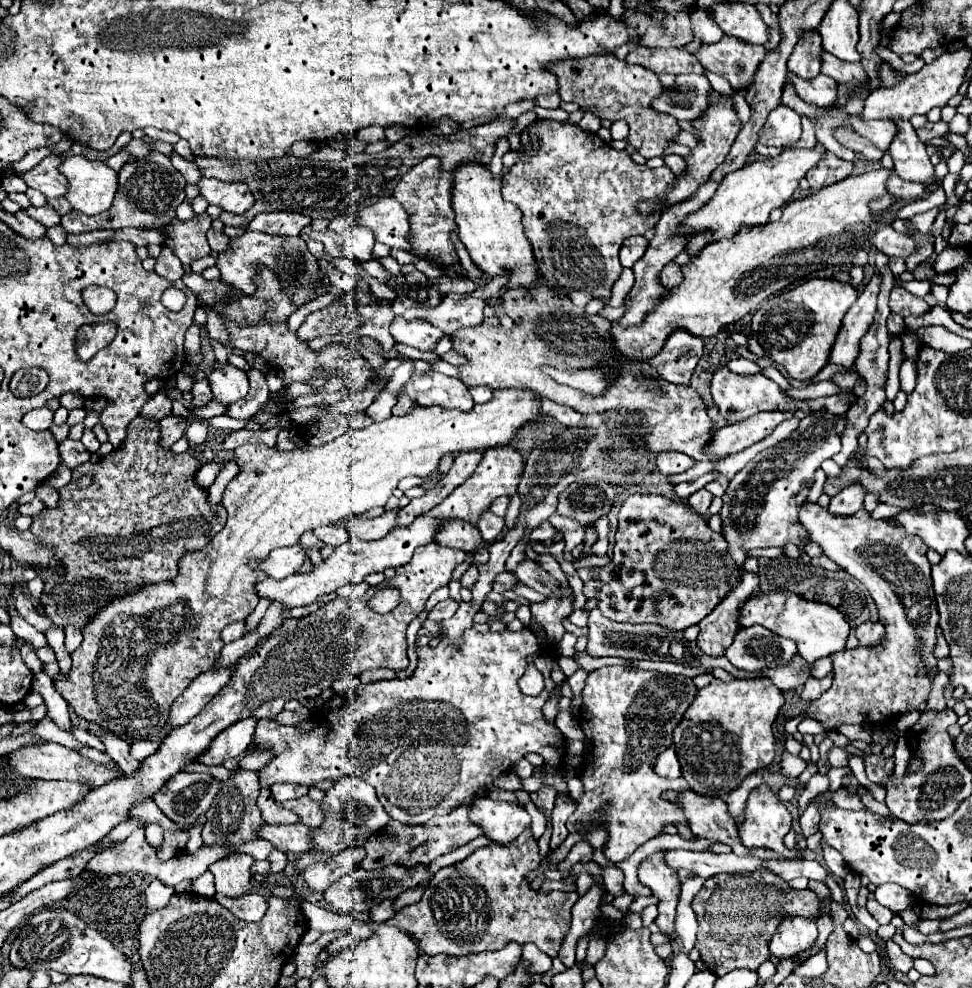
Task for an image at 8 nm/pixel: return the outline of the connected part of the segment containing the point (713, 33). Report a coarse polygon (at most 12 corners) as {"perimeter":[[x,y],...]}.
{"perimeter":[[706,9],[692,11],[694,39],[716,43],[724,33]]}

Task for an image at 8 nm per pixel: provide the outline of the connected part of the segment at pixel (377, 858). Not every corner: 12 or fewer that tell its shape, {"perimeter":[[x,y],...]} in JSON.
{"perimeter":[[472,803],[422,825],[390,821],[364,843],[362,869],[430,863],[484,835]]}

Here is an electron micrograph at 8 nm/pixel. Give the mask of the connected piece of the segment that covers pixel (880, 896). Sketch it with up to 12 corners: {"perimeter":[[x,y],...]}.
{"perimeter":[[878,885],[876,901],[898,913],[914,907],[908,889]]}

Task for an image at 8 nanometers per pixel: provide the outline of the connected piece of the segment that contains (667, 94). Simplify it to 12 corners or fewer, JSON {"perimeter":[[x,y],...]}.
{"perimeter":[[680,75],[652,107],[694,121],[708,105],[706,75]]}

